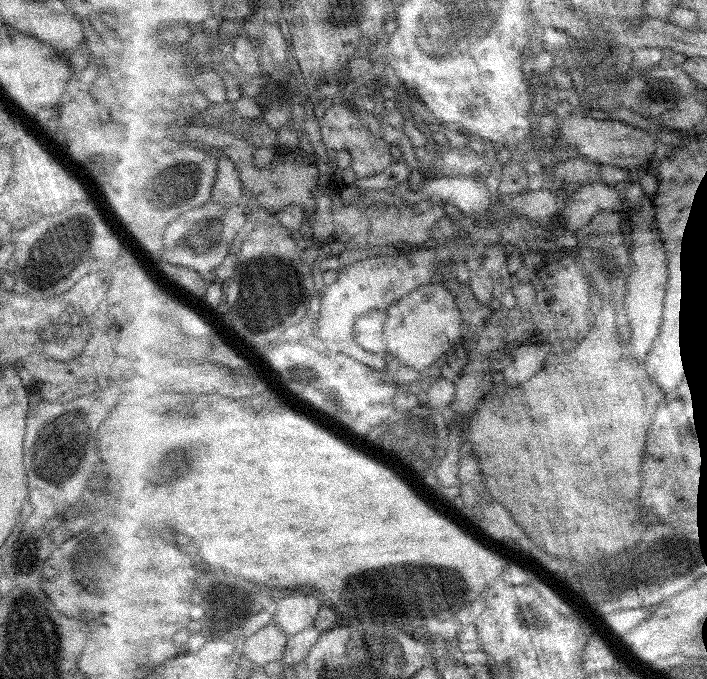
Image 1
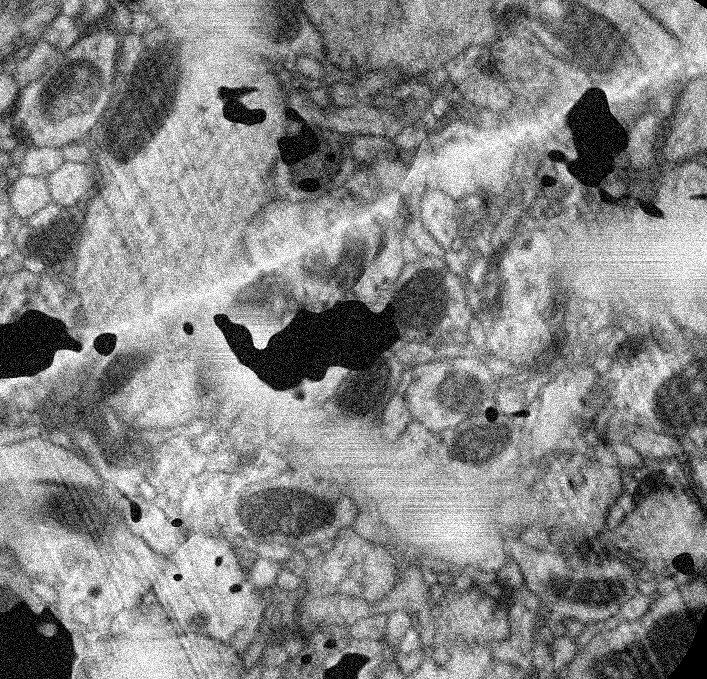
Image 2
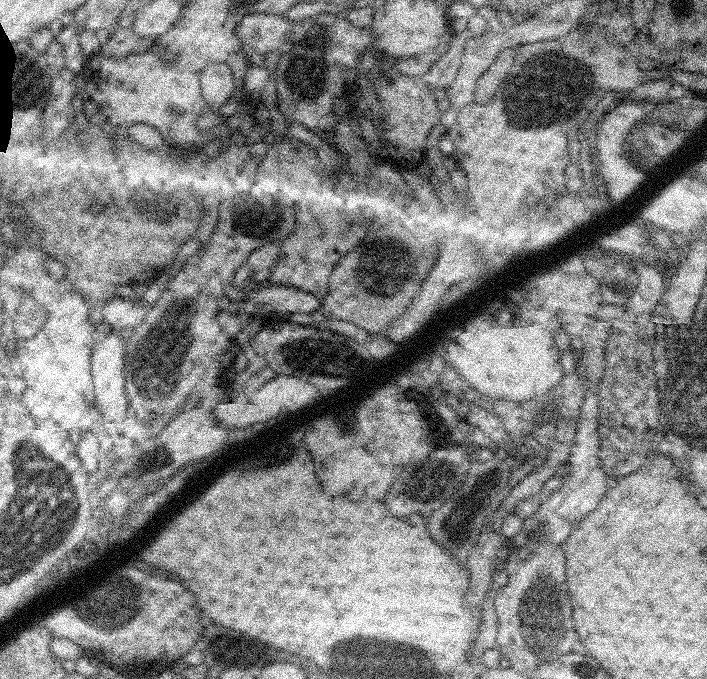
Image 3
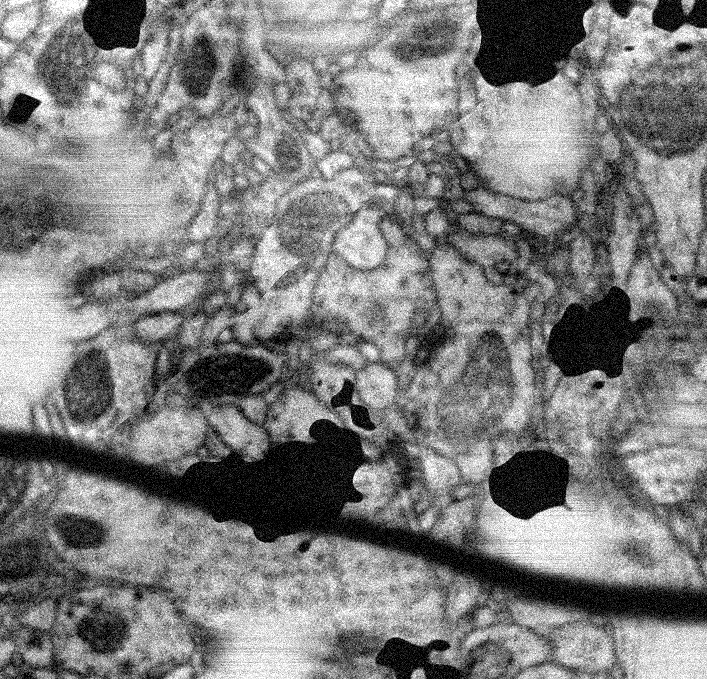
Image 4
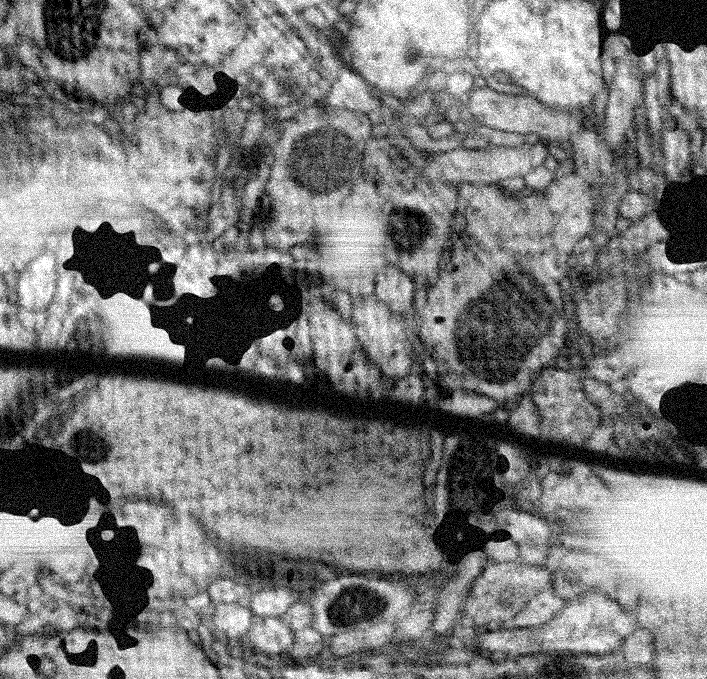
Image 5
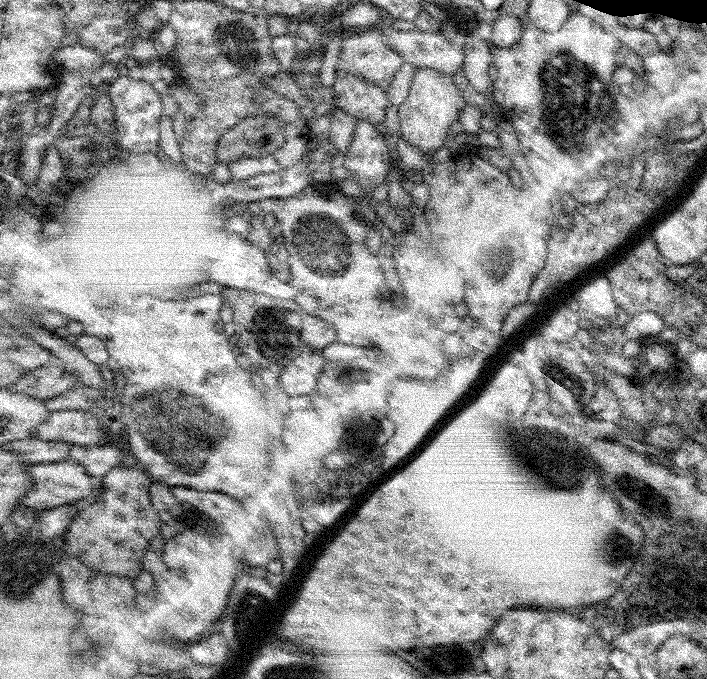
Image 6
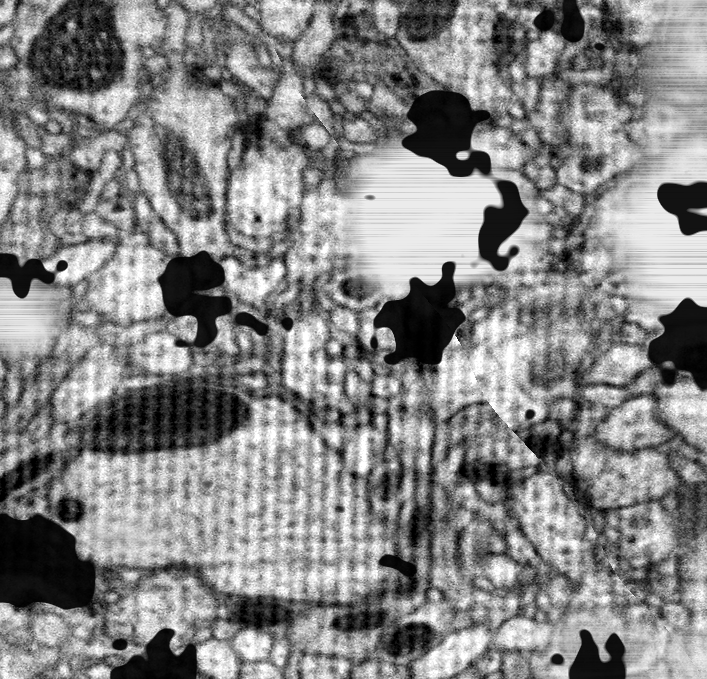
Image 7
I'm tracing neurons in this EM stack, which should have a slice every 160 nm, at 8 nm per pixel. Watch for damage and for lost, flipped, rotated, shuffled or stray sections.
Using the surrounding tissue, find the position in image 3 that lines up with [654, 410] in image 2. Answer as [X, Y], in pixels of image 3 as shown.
[510, 116]

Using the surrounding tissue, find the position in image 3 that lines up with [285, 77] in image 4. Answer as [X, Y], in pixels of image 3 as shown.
[398, 112]

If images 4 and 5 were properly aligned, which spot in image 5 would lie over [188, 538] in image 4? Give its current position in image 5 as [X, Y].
[218, 452]

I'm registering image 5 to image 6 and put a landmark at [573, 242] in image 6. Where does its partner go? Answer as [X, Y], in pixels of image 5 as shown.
[105, 170]

